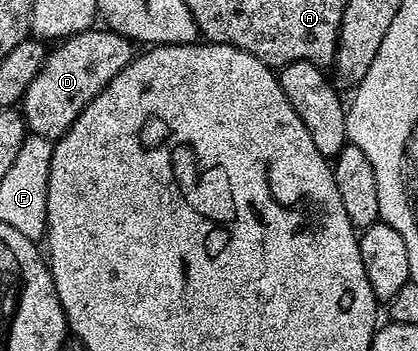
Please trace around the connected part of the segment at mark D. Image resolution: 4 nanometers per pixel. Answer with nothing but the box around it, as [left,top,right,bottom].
[22,27,134,139]

